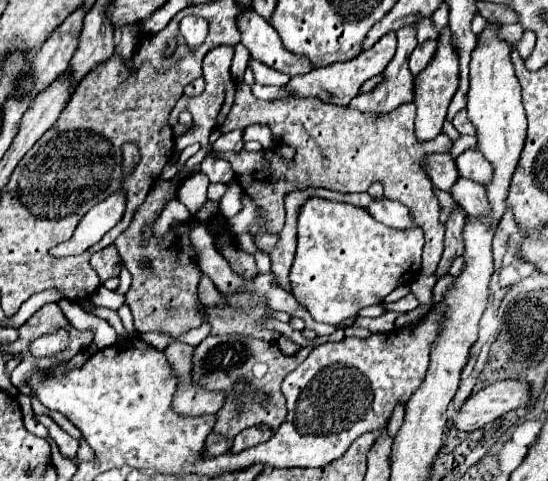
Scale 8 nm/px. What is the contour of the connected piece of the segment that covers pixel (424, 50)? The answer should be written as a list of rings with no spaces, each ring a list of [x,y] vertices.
[[[426,40],[422,44],[418,44],[418,48],[412,52],[410,56],[410,72],[414,76],[420,74],[428,65],[436,51],[437,43],[434,40]]]

